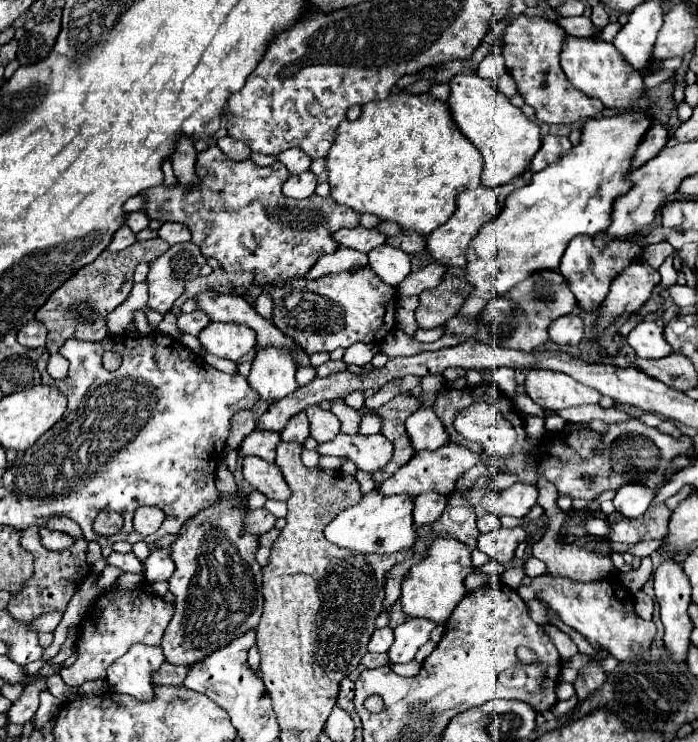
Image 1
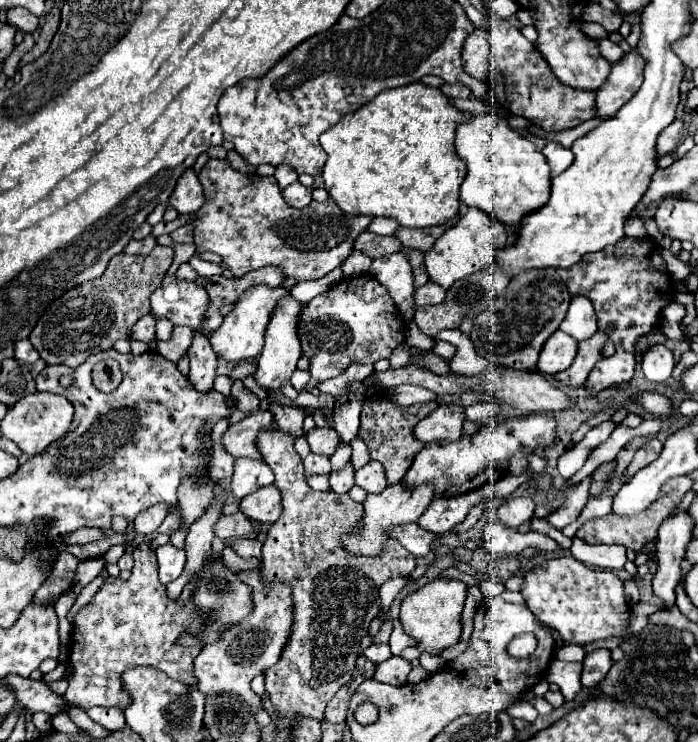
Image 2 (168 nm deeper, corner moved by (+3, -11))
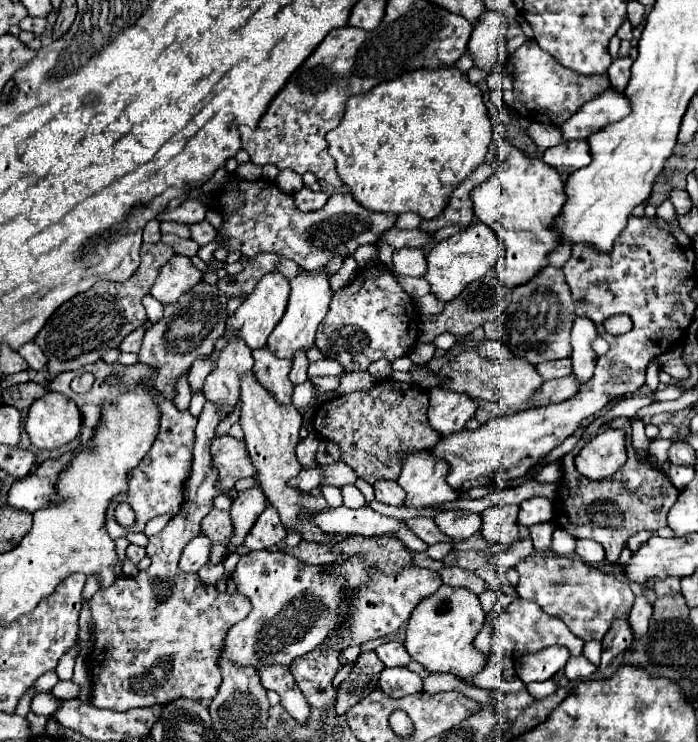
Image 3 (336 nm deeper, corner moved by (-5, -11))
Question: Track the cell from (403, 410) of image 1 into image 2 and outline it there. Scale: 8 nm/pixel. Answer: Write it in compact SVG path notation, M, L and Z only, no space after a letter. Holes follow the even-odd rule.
M374 393L370 399L364 401L364 407L362 407L362 413L360 413L360 437L368 445L370 457L384 465L388 485L400 483L400 479L410 469L416 453L424 447L412 435L412 429L420 419L430 415L436 407L438 407L438 401L418 403L418 405L412 405L412 407L398 407L384 393Z

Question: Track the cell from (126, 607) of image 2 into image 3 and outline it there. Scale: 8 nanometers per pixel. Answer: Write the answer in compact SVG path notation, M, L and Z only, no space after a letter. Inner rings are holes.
M212 403L204 405L204 411L196 425L196 445L192 459L192 473L188 479L188 499L182 505L182 513L174 517L158 535L150 537L146 547L152 557L152 565L140 571L136 577L128 577L124 581L114 581L114 585L100 589L90 599L90 611L96 625L96 641L90 653L90 669L92 669L92 705L100 709L112 711L128 711L134 707L150 707L156 703L172 701L176 697L198 699L202 703L210 703L220 687L220 667L216 659L216 651L220 651L220 643L224 643L224 635L228 629L242 621L250 613L250 601L240 593L218 593L214 585L204 585L196 573L180 571L178 561L184 545L198 537L200 521L210 513L212 499L220 493L216 489L216 469L210 465L210 443L214 439L216 425L224 419Z

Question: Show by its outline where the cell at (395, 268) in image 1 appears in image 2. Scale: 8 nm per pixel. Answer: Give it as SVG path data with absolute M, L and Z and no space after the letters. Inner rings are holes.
M394 253L388 257L374 259L368 275L388 289L398 311L410 321L414 317L414 297L412 297L414 285L412 285L412 269L406 255Z

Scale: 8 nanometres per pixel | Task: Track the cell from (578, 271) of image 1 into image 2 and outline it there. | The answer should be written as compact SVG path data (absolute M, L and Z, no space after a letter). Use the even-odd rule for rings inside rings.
M574 295L570 301L570 309L566 313L566 319L562 321L560 329L564 333L572 335L576 341L584 341L584 339L592 337L598 331L592 301L586 299L584 295Z

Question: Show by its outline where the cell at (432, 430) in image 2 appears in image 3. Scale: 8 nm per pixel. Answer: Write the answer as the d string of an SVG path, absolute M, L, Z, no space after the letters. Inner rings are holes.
M430 389L430 409L428 419L430 425L442 435L452 435L464 429L466 421L474 417L478 409L478 401L474 401L466 393L446 391L446 389Z

